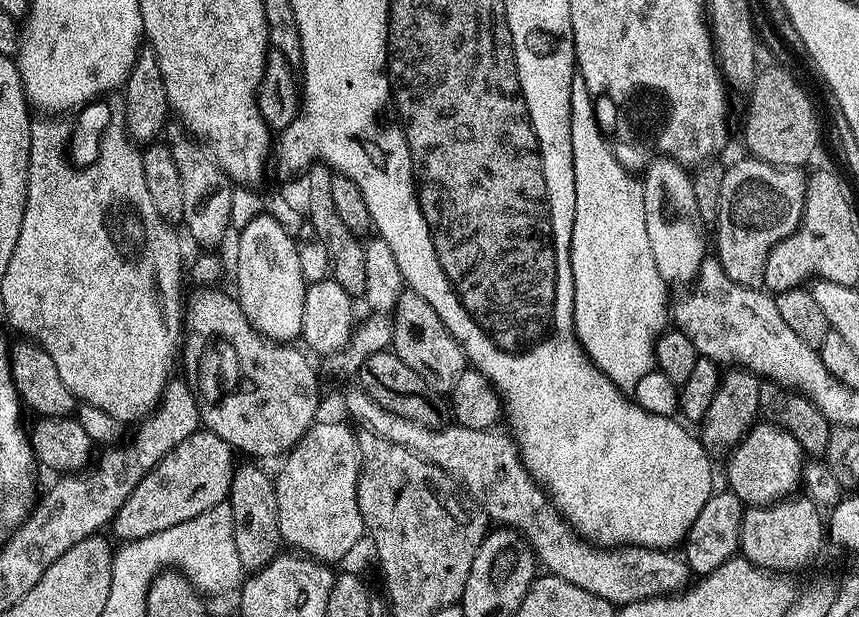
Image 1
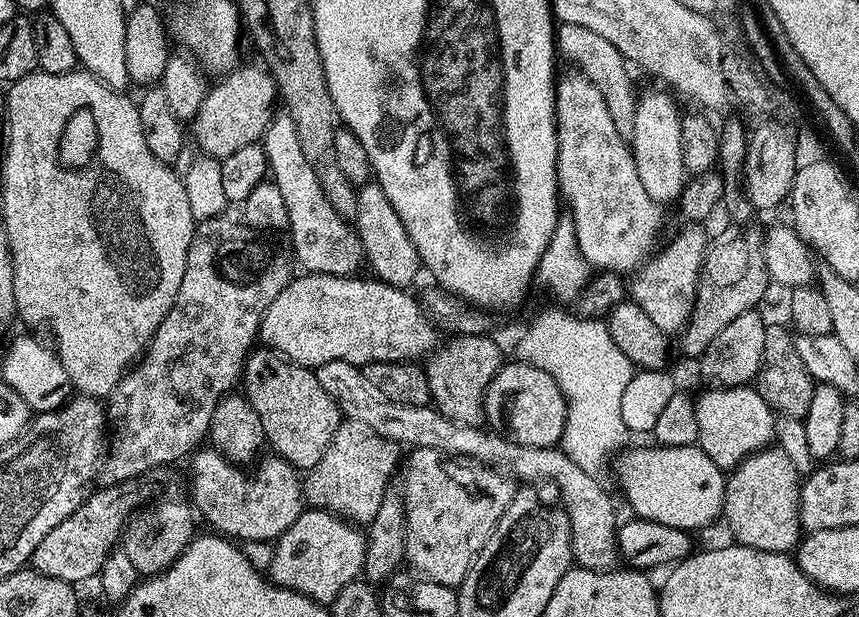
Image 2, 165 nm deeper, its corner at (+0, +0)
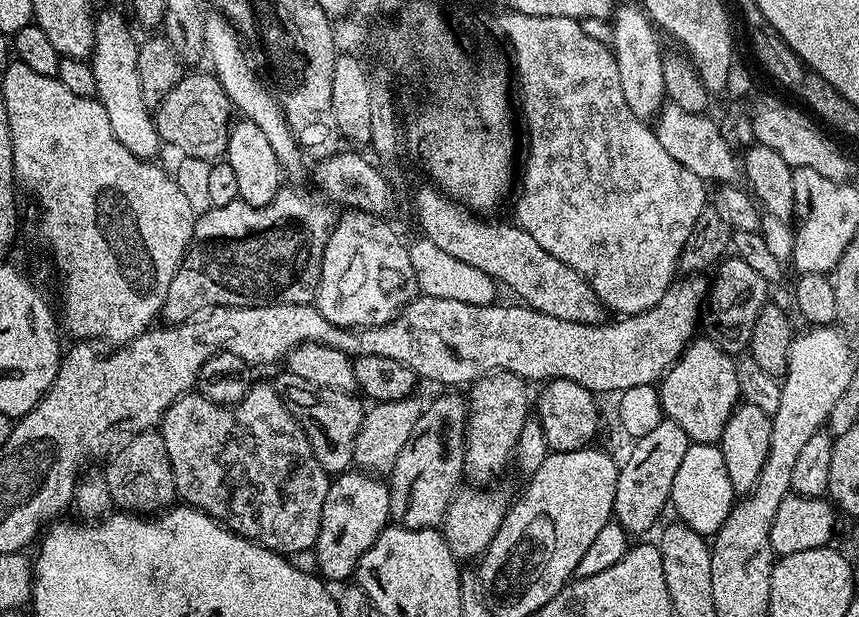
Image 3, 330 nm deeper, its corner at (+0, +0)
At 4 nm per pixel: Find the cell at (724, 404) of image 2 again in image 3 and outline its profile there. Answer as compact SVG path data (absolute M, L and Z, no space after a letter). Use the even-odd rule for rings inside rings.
M696 338L659 381L660 405L664 407L665 417L678 422L678 426L682 426L682 430L686 430L691 443L716 444L722 430L726 430L726 422L730 418L730 414L742 400L736 365L737 361L729 353L723 352L712 340Z

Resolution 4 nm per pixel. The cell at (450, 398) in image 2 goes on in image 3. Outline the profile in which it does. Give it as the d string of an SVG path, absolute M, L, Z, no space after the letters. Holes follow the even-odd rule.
M489 372L467 389L464 474L473 485L491 485L488 483L503 474L508 459L517 451L524 424L530 419L528 388L521 376L509 372Z

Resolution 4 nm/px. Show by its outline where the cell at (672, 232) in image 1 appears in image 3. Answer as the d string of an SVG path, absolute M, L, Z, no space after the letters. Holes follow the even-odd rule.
M621 3L612 13L610 47L616 58L618 82L622 82L622 94L626 97L626 106L630 106L630 110L634 110L634 114L639 120L647 121L648 116L655 117L666 103L662 82L662 62L665 53L660 52L659 38L661 39L661 37L654 29L652 21L648 19L648 13L635 3L632 4Z

